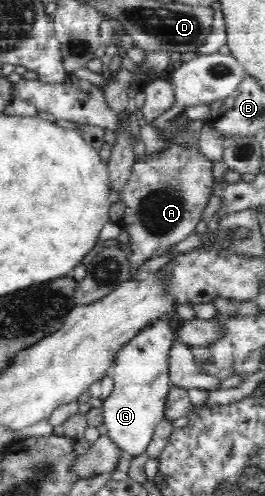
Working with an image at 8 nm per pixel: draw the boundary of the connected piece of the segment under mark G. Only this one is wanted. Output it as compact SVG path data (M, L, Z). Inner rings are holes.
M167 321L155 322L147 328L143 328L137 336L122 346L114 360L115 374L109 383L113 387L112 393L104 400L102 405L104 423L107 428L107 436L119 447L121 455L129 455L132 459L147 451L153 439L158 424L164 420L164 410L168 398L170 385L170 350L175 342L176 329L167 324Z

